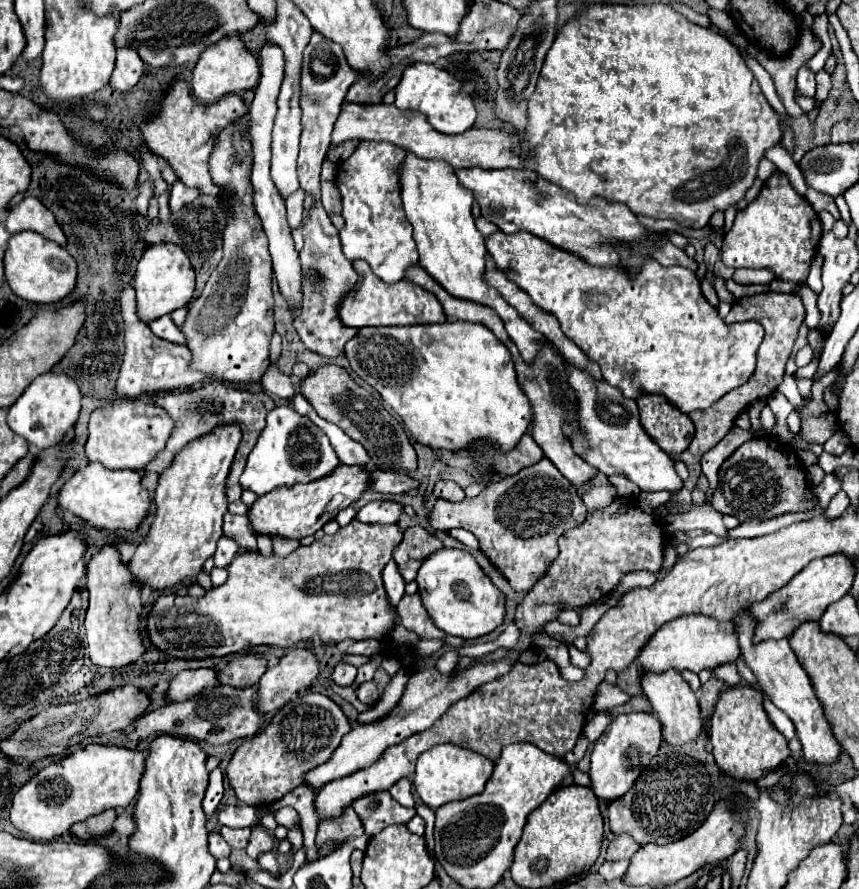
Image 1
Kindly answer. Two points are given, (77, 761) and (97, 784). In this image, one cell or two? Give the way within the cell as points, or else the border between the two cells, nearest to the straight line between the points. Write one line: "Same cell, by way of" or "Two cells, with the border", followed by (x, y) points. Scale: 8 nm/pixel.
Same cell, by way of (93, 769)

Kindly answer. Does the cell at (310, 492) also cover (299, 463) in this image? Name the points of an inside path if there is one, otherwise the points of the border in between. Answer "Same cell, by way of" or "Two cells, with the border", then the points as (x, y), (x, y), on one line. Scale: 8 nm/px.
Two cells, with the border (258, 496), (266, 495), (279, 487), (312, 483), (317, 479), (321, 479), (321, 477), (325, 477), (325, 475), (329, 475), (340, 464)

